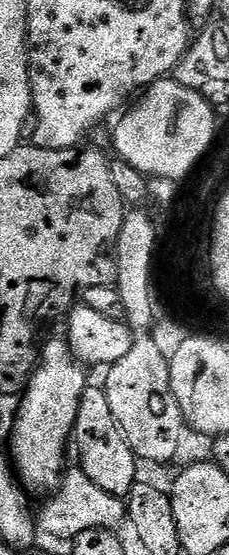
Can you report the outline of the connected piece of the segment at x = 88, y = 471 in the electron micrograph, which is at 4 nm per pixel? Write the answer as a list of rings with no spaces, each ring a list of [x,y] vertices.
[[[91,385],[83,392],[79,402],[79,412],[73,432],[73,443],[79,446],[81,470],[94,481],[97,486],[111,495],[120,497],[130,496],[135,488],[135,464],[137,458],[127,443],[118,421],[114,419],[109,405],[109,397],[102,386]]]

